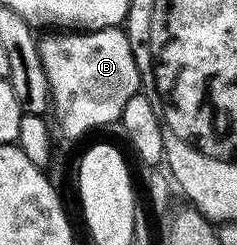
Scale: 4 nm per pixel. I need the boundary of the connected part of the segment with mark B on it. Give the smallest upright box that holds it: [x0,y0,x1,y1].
[39,26,141,138]

